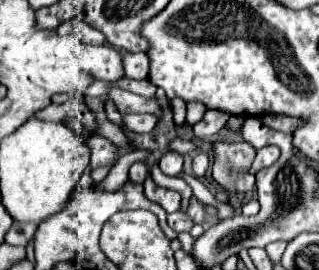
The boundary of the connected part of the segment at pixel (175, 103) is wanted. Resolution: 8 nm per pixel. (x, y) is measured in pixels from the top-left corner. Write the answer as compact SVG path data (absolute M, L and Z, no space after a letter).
M174 98L170 104L172 104L172 112L174 112L174 122L176 122L176 124L184 124L186 102L184 102L182 98Z

